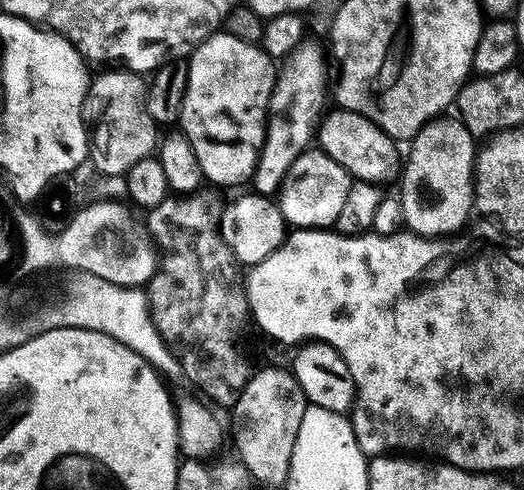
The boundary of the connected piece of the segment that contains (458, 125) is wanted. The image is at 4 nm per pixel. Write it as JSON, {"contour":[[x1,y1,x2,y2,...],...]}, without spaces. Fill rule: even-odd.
{"contour":[[442,114,434,119,429,120,424,124,422,128,413,135,411,143,408,145,409,157,404,157,403,166,405,162,405,169,401,172,401,189,399,189,399,195,401,198,401,219,404,227,408,231,413,232,417,237,433,238,433,236,449,236,452,232,457,232,465,223,469,220,469,215,474,215,475,205,473,202,473,181,475,179,475,138,467,130,467,126,461,119,449,117,449,114]]}

